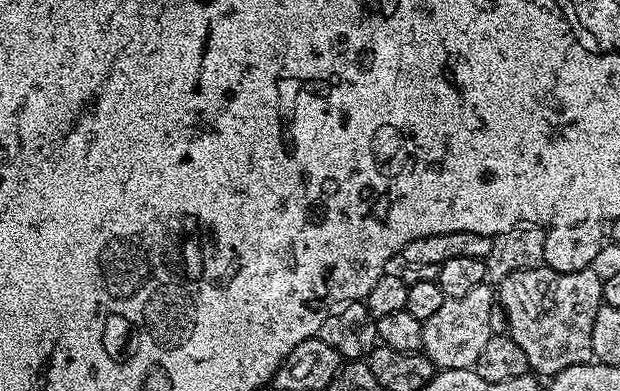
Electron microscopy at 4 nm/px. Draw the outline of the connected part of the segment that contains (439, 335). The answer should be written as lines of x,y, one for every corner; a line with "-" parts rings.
482,283
470,294
462,298
446,298
431,318
422,323
422,352
437,369
462,370
475,369
478,358
482,354
486,342
494,334
492,328
492,304
494,308
494,292
488,289
487,283

